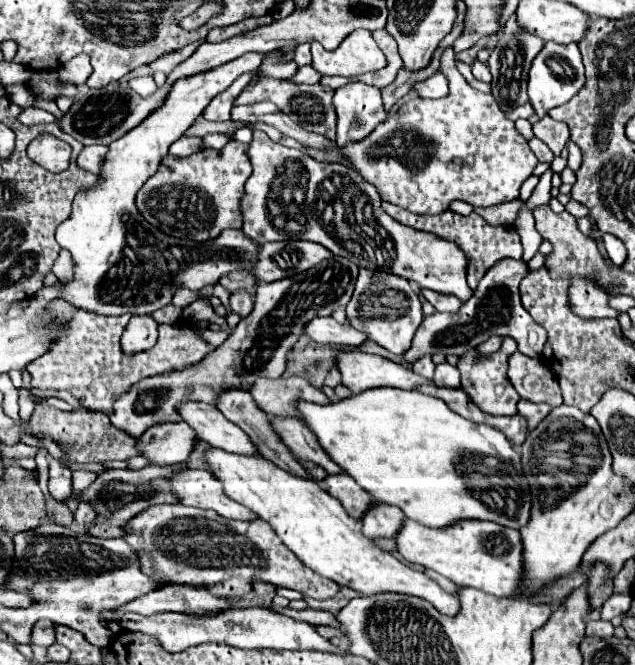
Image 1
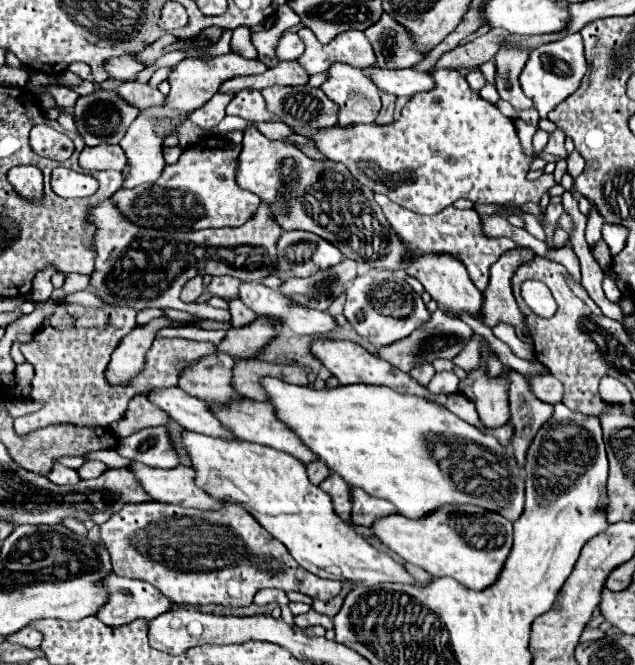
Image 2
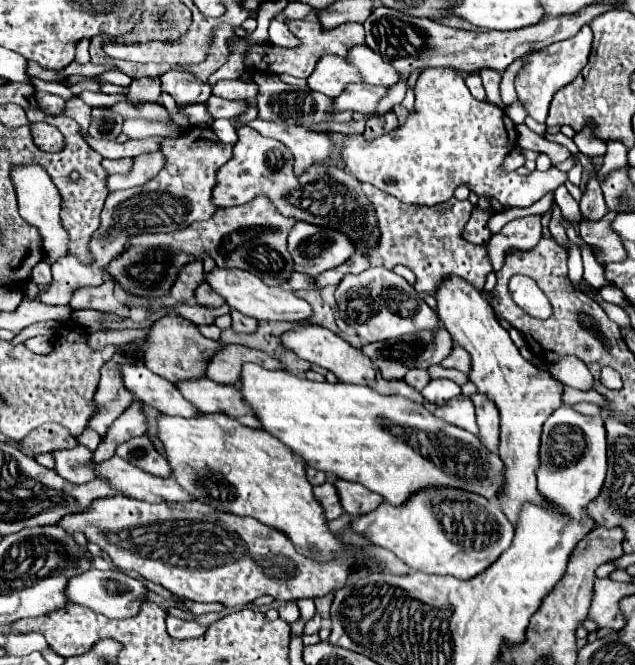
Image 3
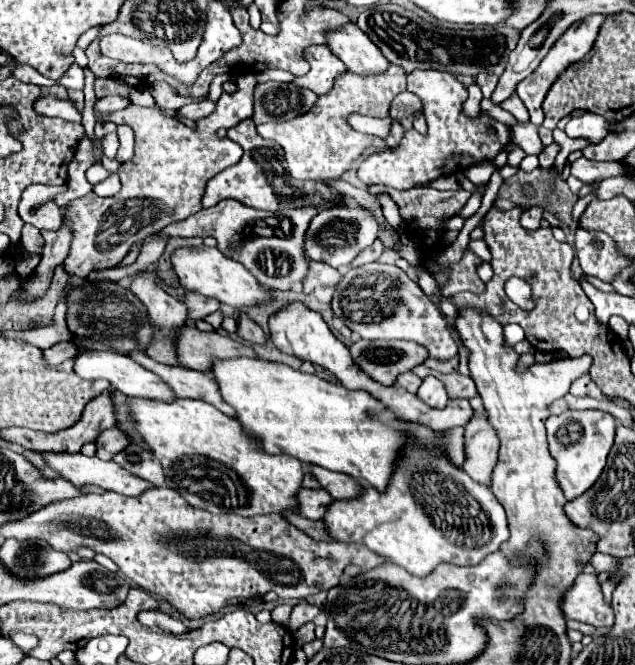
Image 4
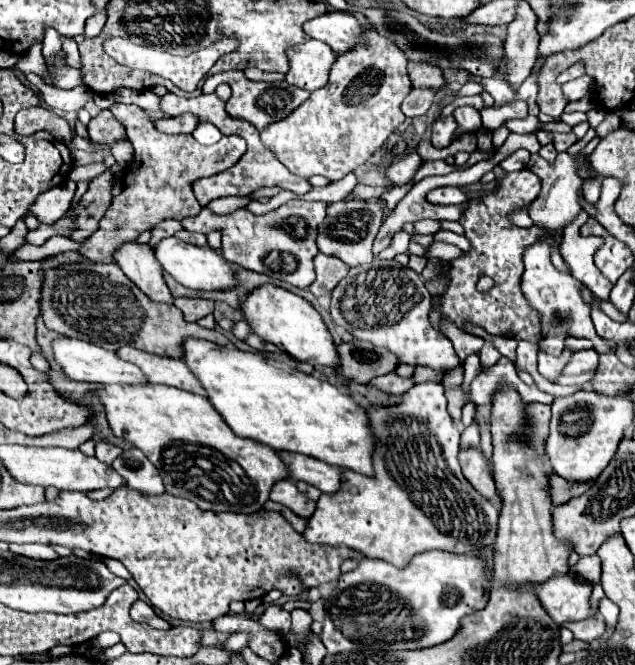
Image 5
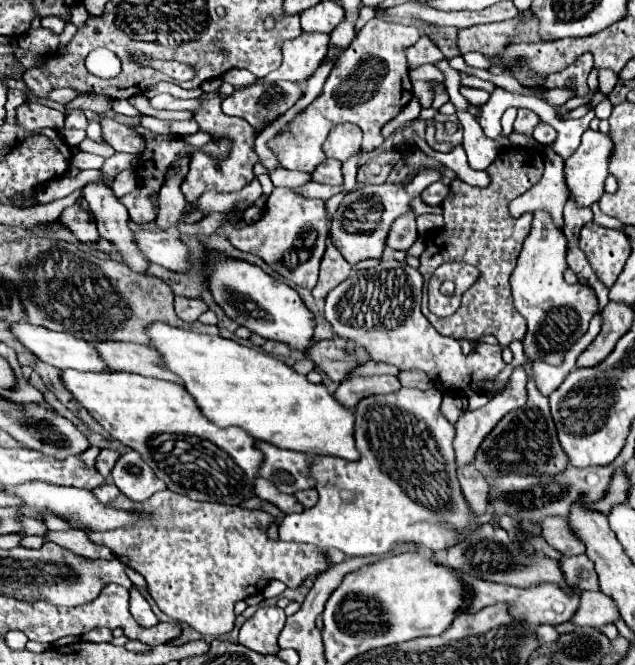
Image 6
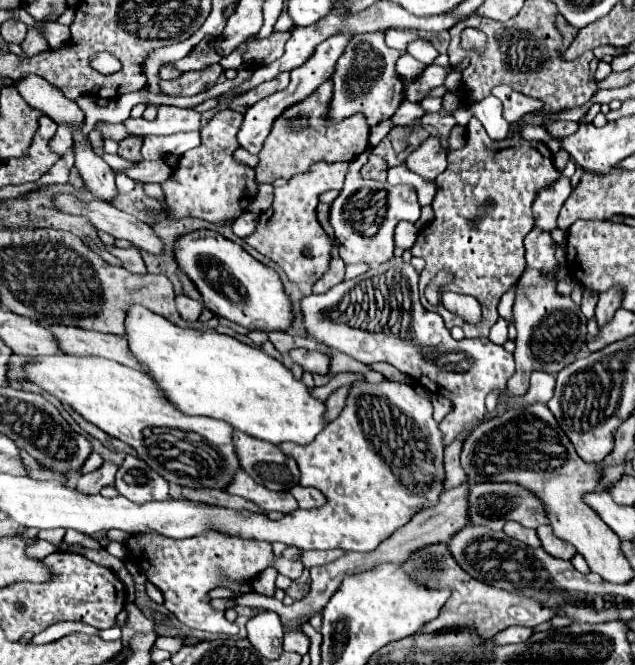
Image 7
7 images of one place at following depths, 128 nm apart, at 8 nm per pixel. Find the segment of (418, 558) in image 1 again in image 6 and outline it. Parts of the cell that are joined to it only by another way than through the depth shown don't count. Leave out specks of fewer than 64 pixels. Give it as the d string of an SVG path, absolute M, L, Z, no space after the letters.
M400 388L392 394L376 394L360 400L354 412L354 440L356 450L360 452L360 460L350 462L338 456L314 456L312 468L308 470L316 480L318 504L300 514L286 514L278 528L280 540L306 542L324 550L338 548L348 556L380 556L386 554L396 542L416 542L422 548L438 552L460 542L466 536L468 528L474 530L478 524L492 522L492 514L482 514L480 518L472 516L460 492L452 448L454 426L440 414L440 400L442 392L436 388Z

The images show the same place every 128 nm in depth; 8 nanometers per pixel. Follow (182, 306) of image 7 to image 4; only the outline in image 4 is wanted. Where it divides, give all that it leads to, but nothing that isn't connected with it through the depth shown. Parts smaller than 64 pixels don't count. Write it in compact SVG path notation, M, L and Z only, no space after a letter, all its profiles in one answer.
M188 292L186 298L184 298L184 306L188 308L188 320L196 322L196 320L206 318L208 314L216 312L220 302L216 302L212 298L206 298L206 296L198 294L198 292Z

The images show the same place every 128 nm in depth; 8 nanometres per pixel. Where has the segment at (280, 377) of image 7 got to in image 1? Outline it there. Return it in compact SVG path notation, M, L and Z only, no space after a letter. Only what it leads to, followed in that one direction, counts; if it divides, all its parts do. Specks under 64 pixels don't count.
M370 388L330 404L296 402L296 408L300 420L312 430L324 452L346 474L378 502L402 508L410 520L432 528L444 528L456 520L478 518L516 530L528 522L530 488L522 472L520 454L500 430L460 418L440 398L396 388Z

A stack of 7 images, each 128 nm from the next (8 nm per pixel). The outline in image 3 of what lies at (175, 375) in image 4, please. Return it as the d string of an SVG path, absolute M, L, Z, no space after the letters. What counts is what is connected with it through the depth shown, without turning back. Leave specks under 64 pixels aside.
M200 378L200 380L180 380L176 388L200 412L222 412L222 414L232 416L244 426L260 428L260 422L256 420L252 410L242 402L240 392L234 388L234 384L230 386L216 384L208 378Z

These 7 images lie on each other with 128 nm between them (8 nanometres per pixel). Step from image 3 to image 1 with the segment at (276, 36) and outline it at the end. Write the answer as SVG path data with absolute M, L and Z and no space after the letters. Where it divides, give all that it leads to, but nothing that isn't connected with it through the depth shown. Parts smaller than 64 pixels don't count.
M298 44L296 50L294 50L294 62L298 66L304 66L304 64L310 64L312 58L310 58L310 44Z

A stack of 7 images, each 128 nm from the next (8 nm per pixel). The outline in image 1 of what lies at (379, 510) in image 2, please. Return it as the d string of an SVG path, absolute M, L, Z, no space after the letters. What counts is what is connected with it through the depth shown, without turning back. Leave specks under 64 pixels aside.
M378 502L362 516L362 532L368 538L394 538L398 528L402 526L404 512L396 506Z

